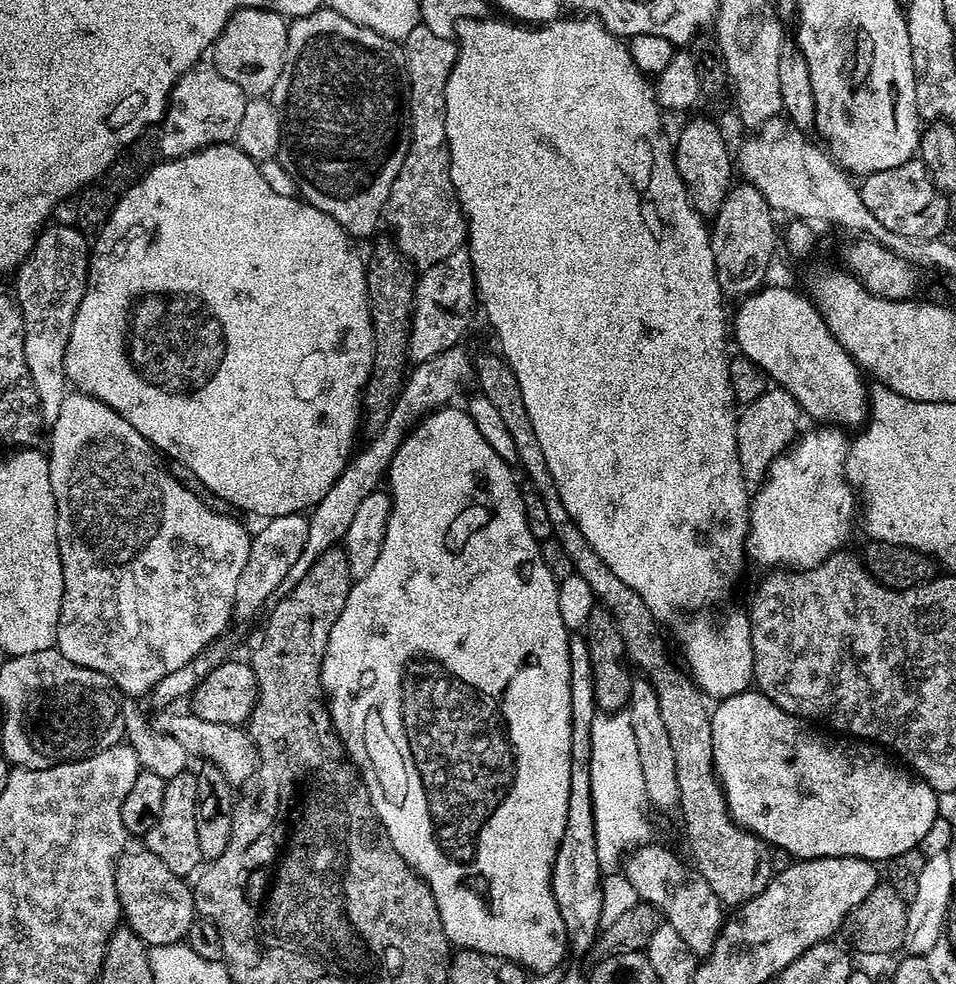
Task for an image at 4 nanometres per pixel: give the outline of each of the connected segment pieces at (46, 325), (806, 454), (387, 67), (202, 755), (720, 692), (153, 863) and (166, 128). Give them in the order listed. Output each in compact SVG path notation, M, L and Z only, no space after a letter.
M49 223L14 273L14 299L24 323L26 366L38 394L41 421L48 426L58 422L58 410L62 410L62 402L70 391L64 369L66 346L70 342L74 314L78 314L88 281L89 237L71 223L68 224Z
M820 426L817 432L808 432L799 437L795 441L794 447L790 454L781 454L776 457L774 463L768 468L766 473L767 479L763 481L764 485L760 489L755 489L754 495L750 500L750 511L748 513L748 542L746 545L746 552L749 557L752 556L760 564L765 564L765 569L772 570L777 566L791 566L793 569L799 570L802 568L813 568L825 560L826 557L832 553L839 551L845 544L843 544L848 535L852 532L852 519L857 519L858 516L858 496L854 491L849 479L844 475L844 463L848 458L848 445L850 443L849 437L844 437L845 433L836 426Z
M329 6L319 8L305 16L297 16L288 25L286 38L286 62L282 66L282 74L278 74L278 82L274 82L270 93L273 106L280 115L280 150L278 159L286 171L296 180L297 193L307 203L314 205L322 214L330 214L338 226L342 226L349 236L372 236L376 227L382 224L382 213L387 209L390 198L390 186L394 186L394 178L398 178L398 170L402 170L402 162L406 158L406 150L410 142L408 129L408 97L406 95L406 73L404 70L404 49L395 40L384 37L366 26L355 25L349 18L336 13Z
M159 709L155 711L152 720L149 719L149 727L155 732L161 732L163 736L174 738L174 742L178 742L189 754L189 757L195 758L197 761L207 762L218 766L218 770L222 770L222 774L226 774L226 778L234 786L240 786L253 779L256 775L256 747L252 745L247 731L243 727L220 722L207 722L200 719L191 712L180 714L173 709Z
M747 611L730 613L720 625L708 620L690 621L684 632L684 660L696 687L705 697L712 699L713 696L713 701L719 702L727 696L749 691L754 684L754 650Z
M125 851L116 861L114 870L114 886L118 894L118 902L122 920L132 929L145 945L157 948L167 944L181 943L187 937L193 920L197 919L196 897L189 881L183 876L174 874L153 852Z
M210 62L195 64L193 68L180 75L176 85L172 87L171 94L168 95L168 106L164 109L164 118L158 125L159 155L165 160L177 160L186 154L197 152L199 148L209 148L211 144L229 143L235 137L238 125L242 122L242 114L246 111L248 99L240 86L230 82L228 78L222 78L222 74L218 74L218 70Z

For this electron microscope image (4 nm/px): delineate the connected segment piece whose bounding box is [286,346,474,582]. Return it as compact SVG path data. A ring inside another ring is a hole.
M457 346L446 350L426 362L415 365L407 373L404 389L400 391L400 397L396 399L390 418L386 418L384 429L367 441L368 446L362 452L357 451L349 459L343 474L334 482L334 486L330 486L330 490L326 490L326 494L317 502L315 508L311 509L307 517L309 529L306 533L306 544L302 548L302 554L298 555L298 560L287 571L286 576L292 576L292 580L302 582L306 570L314 566L318 557L343 541L358 506L367 495L381 487L382 481L387 477L388 467L394 454L399 450L400 443L404 441L413 425L428 413L435 412L437 408L451 405L455 401L452 399L467 384L473 383L474 360L462 349L463 347Z

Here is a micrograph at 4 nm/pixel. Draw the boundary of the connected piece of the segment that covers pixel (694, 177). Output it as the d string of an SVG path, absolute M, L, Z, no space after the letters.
M696 116L680 132L680 137L675 137L674 151L676 154L676 169L682 178L682 182L688 191L688 197L692 199L692 205L697 212L705 218L712 218L723 204L728 194L728 189L733 186L732 170L734 174L734 156L728 153L728 144L724 141L724 132L712 120L704 116Z

